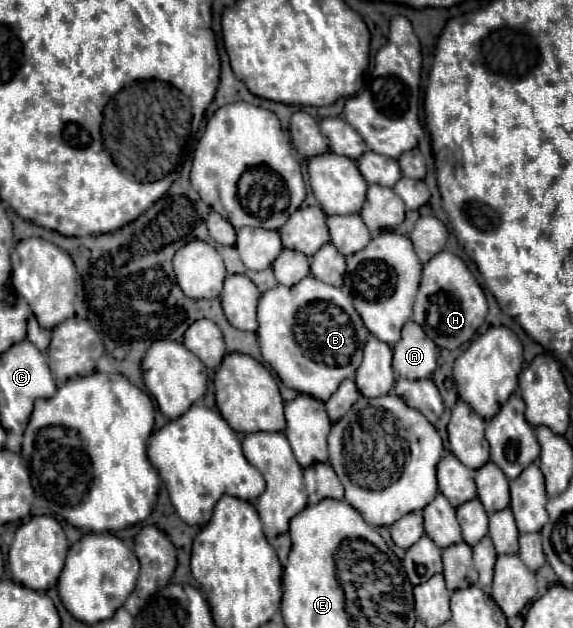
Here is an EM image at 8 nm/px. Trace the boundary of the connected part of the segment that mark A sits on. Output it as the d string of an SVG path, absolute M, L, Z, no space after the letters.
M408 321L402 329L400 341L392 347L394 371L400 377L424 379L436 369L436 343L414 321Z

